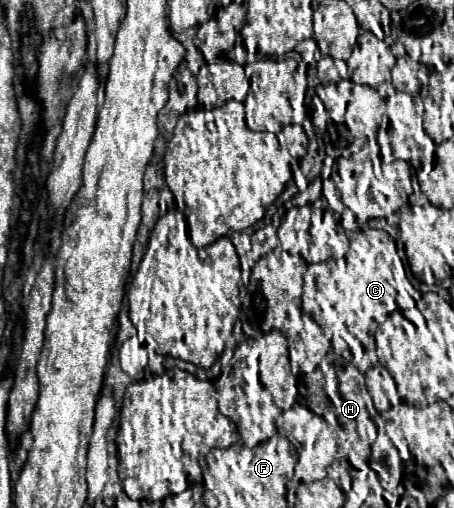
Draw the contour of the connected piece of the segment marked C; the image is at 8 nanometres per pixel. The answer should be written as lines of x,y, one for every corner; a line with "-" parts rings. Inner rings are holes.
369,228
368,235
364,231
356,231
350,239
350,249
343,259
329,259
325,262
309,264
304,275
304,295
302,295
302,309
322,327
324,335
332,341
332,351
354,365
360,373
378,365
376,359
376,343
374,333
378,325
392,313
392,311
410,309
416,306
415,299
409,291
416,291
412,286
406,269
399,257
395,241
384,231

